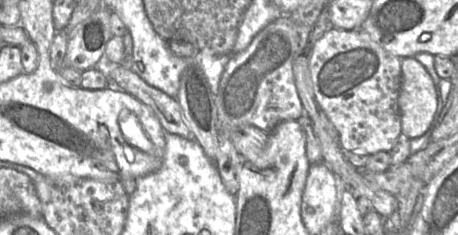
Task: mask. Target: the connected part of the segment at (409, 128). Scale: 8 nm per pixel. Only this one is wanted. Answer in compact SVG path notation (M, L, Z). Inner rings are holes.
M414 57L401 58L401 87L398 97L402 134L409 139L424 135L437 108L434 82Z

